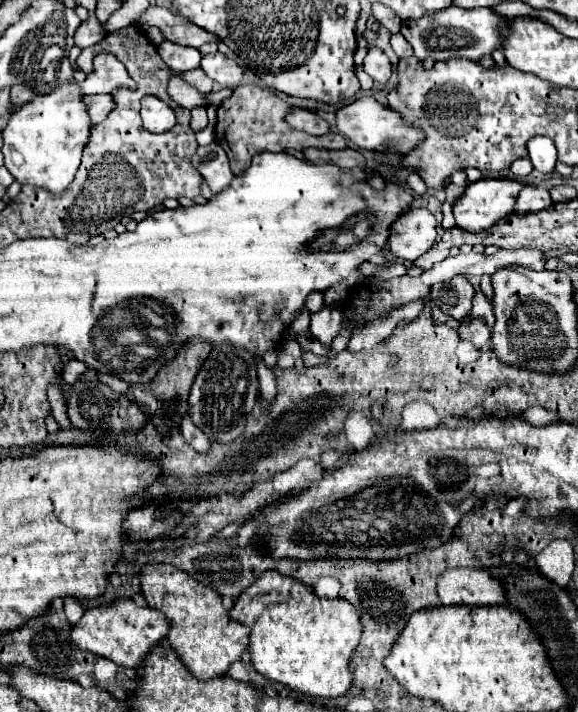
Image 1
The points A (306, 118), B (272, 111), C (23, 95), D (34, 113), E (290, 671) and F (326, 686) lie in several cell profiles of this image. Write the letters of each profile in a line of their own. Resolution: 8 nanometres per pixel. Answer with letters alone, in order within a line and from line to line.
A
B
C
D
E F

